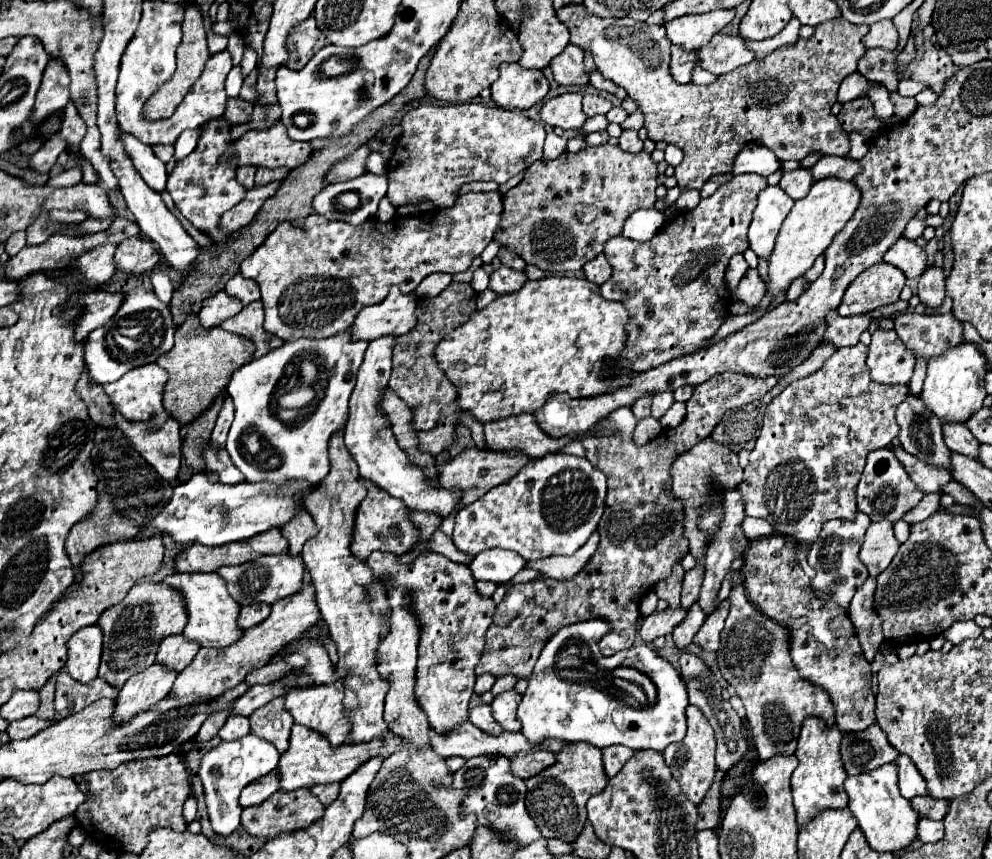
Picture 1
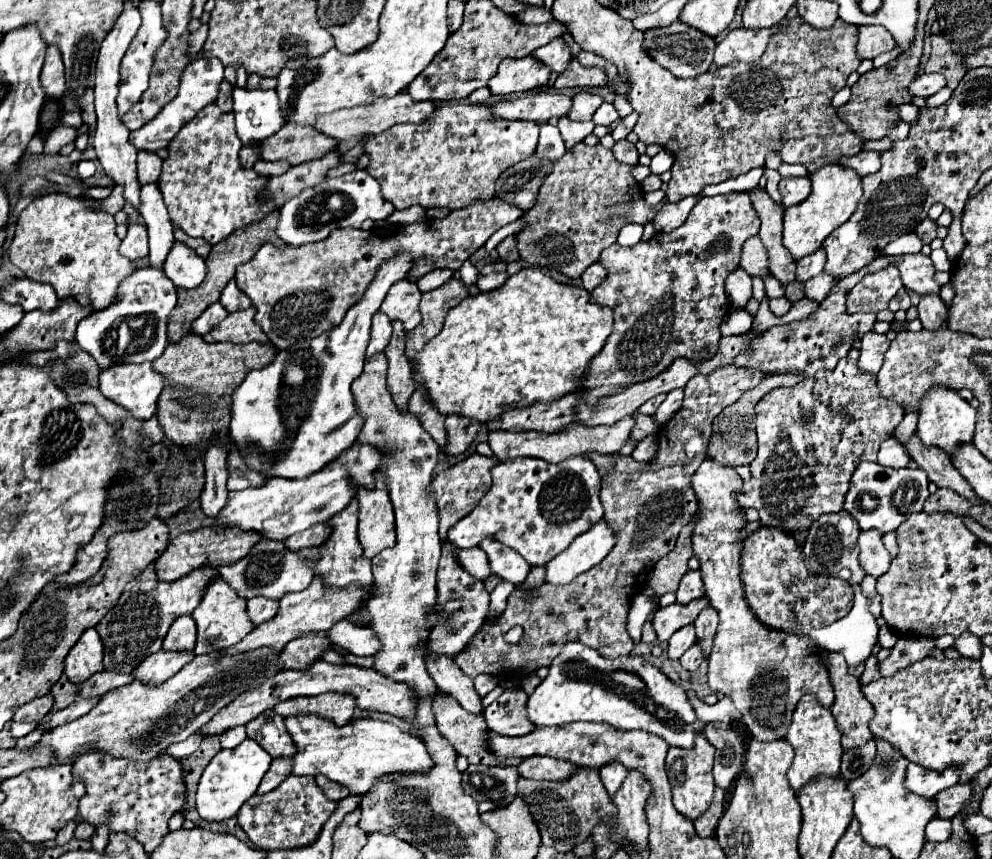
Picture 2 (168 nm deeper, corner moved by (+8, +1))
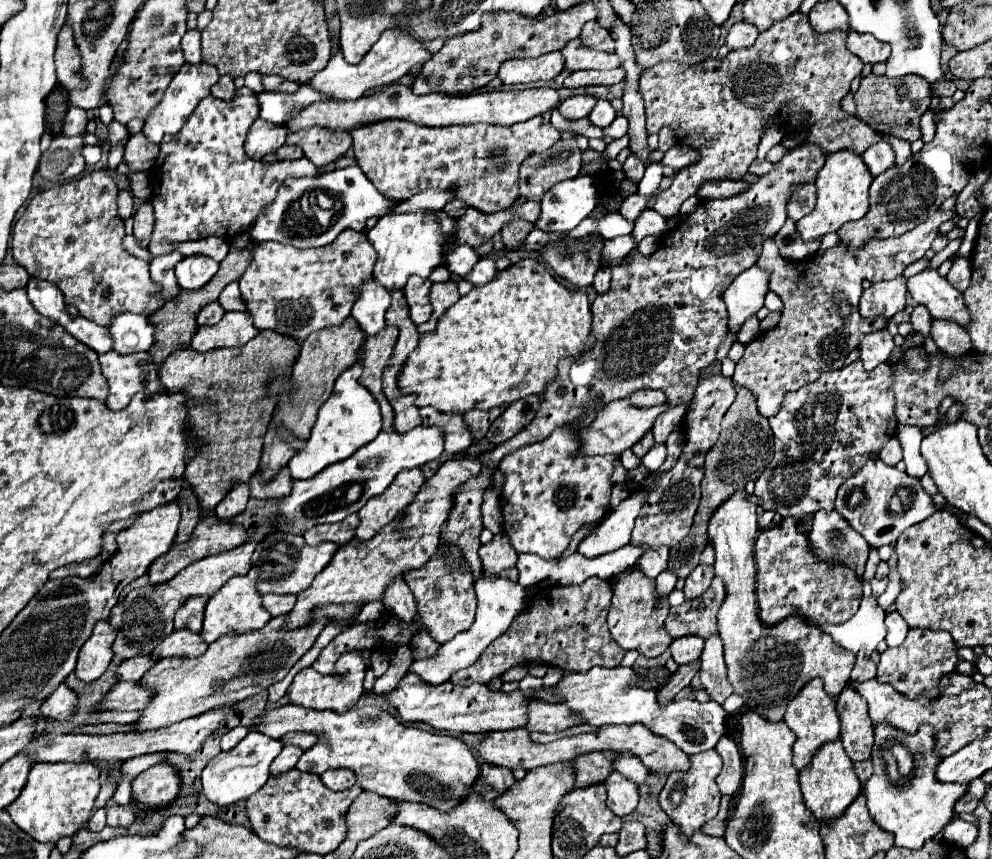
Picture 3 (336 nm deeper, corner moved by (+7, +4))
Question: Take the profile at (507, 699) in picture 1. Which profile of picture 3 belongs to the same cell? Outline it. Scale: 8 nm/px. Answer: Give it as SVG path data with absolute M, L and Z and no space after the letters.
M539 698L527 702L527 732L559 732L573 724L581 724L581 720L563 704L549 704Z

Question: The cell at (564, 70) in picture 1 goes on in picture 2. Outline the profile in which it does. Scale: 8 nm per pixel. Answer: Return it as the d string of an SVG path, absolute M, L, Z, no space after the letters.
M576 59L570 63L568 71L558 75L554 87L596 87L596 85L608 85L608 77L598 67L582 67Z

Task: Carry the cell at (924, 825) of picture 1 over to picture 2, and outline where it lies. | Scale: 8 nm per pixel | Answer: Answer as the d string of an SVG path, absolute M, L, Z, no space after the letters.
M932 819L926 827L926 839L928 841L946 841L952 835L952 823L948 819Z

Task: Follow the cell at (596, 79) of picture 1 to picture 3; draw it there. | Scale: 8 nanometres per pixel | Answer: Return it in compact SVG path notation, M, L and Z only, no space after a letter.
M589 22L585 24L583 32L581 32L581 42L583 42L583 48L589 48L589 50L603 50L603 52L613 52L615 44L613 44L613 38L609 36L609 32L601 26L597 26L595 22Z

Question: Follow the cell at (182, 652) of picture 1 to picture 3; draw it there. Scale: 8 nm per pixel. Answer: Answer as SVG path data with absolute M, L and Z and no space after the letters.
M191 598L181 606L181 610L175 614L175 630L189 628L191 632L201 632L203 626L203 610L205 610L207 598Z

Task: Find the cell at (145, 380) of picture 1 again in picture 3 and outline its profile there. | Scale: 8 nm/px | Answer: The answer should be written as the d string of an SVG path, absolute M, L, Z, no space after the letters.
M107 352L99 356L103 376L109 382L107 406L111 410L127 408L129 400L137 392L155 394L163 390L157 376L157 364L151 360L149 352L135 352L121 356L117 352Z

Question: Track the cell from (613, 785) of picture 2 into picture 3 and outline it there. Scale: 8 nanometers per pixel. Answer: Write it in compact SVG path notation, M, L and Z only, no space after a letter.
M611 772L605 780L607 786L607 806L617 814L631 814L639 802L639 790L633 782L629 782L619 772Z

